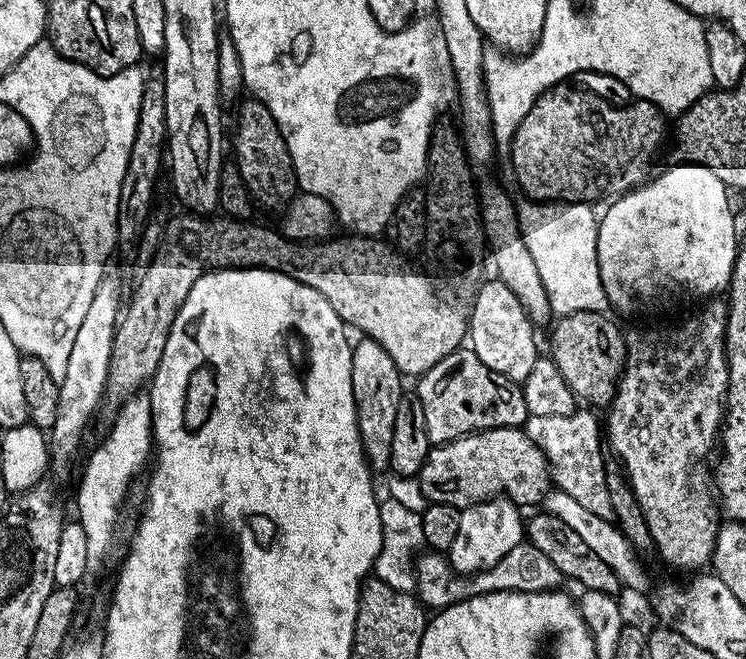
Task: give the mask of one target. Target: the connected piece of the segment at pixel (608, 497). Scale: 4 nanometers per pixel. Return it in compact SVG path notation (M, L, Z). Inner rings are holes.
M577 410L570 414L529 416L526 421L528 437L539 446L548 464L550 480L559 491L570 494L590 514L612 520L612 492L608 489L608 472L604 469L602 448L602 424L596 421L595 411Z

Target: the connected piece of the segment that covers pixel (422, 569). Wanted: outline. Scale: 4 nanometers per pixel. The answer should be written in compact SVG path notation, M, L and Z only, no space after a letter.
M527 542L514 546L514 550L510 550L506 558L494 562L494 566L471 574L461 574L453 570L447 555L431 550L424 553L425 556L420 554L415 557L414 592L421 605L428 610L448 608L472 596L485 596L495 592L550 592L559 589L562 583L558 566L554 566L554 562L550 562L550 558L542 554L542 550Z

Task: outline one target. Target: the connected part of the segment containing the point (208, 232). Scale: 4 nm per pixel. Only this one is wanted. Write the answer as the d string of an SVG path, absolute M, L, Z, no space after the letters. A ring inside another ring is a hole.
M181 211L181 216L172 216L163 221L161 241L158 242L157 253L154 254L144 275L135 281L136 289L132 292L132 301L127 301L116 326L114 342L110 350L110 366L108 367L108 385L104 388L104 400L119 406L135 395L142 384L147 385L156 372L158 362L162 358L162 350L166 348L166 338L170 334L170 326L186 300L186 294L194 282L204 273L217 268L265 268L271 272L281 272L322 294L330 306L334 306L334 314L343 320L345 325L354 327L367 339L378 342L390 358L394 358L394 366L405 377L419 378L426 370L430 370L446 354L455 352L465 343L468 321L465 313L460 313L452 304L440 300L438 293L432 289L429 277L423 271L415 272L407 264L405 257L391 243L383 244L383 239L359 234L337 235L319 242L301 242L284 236L283 231L267 228L264 224L247 220L231 220L229 216L216 214L209 218L204 214L193 214Z

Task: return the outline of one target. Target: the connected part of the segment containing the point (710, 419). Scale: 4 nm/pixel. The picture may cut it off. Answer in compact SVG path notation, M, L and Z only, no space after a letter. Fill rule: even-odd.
M712 298L701 312L688 316L677 328L640 328L637 332L628 332L624 337L626 353L624 366L620 373L620 379L616 381L616 390L612 393L612 403L607 405L608 424L606 420L606 444L612 447L612 452L624 463L624 472L628 475L628 484L632 487L632 496L644 515L644 524L660 551L660 556L668 564L676 568L696 568L692 570L704 570L712 563L712 551L716 545L716 533L718 531L718 500L713 489L704 481L700 473L700 463L712 452L712 447L717 447L718 437L722 432L722 421L726 416L726 401L728 399L728 359L724 353L724 335L726 334L726 318L728 306L723 299Z

